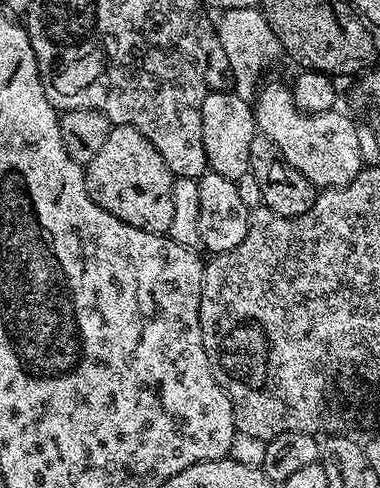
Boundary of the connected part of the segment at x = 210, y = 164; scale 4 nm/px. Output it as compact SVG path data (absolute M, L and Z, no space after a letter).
M234 90L210 92L202 103L202 137L204 138L204 154L206 167L216 174L224 174L224 178L238 181L246 180L250 176L250 151L252 138L256 135L254 109L251 101L240 98Z

